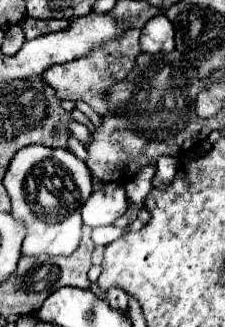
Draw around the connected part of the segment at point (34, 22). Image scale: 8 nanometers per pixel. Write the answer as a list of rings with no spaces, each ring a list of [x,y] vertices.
[[[25,17],[23,23],[21,23],[21,29],[25,33],[25,39],[35,39],[35,37],[41,37],[41,35],[47,35],[47,33],[53,33],[53,31],[61,31],[65,29],[73,19],[65,19],[65,21],[59,21],[59,19],[33,19],[33,17]]]

